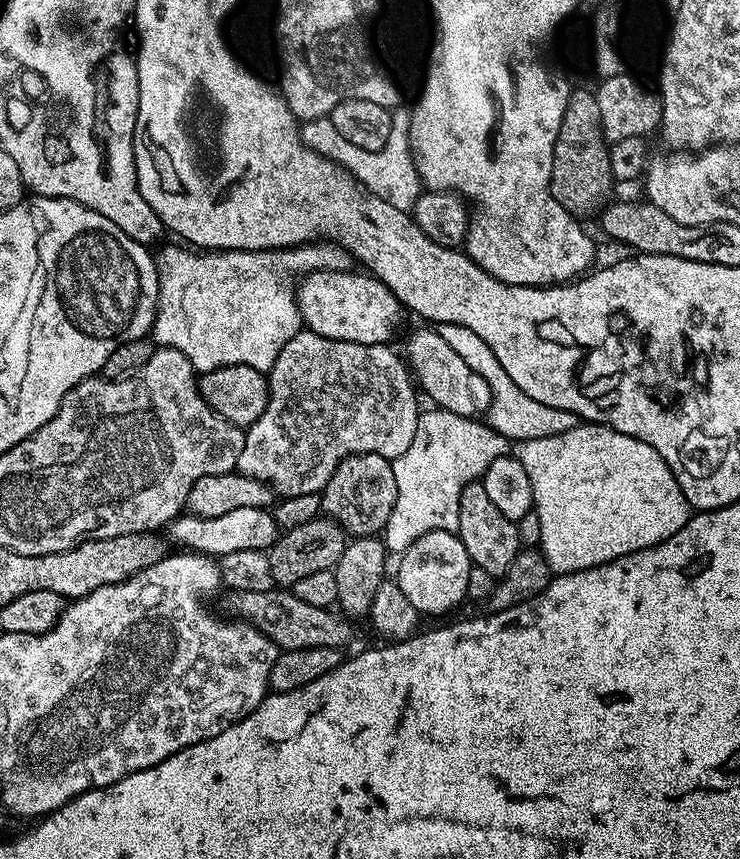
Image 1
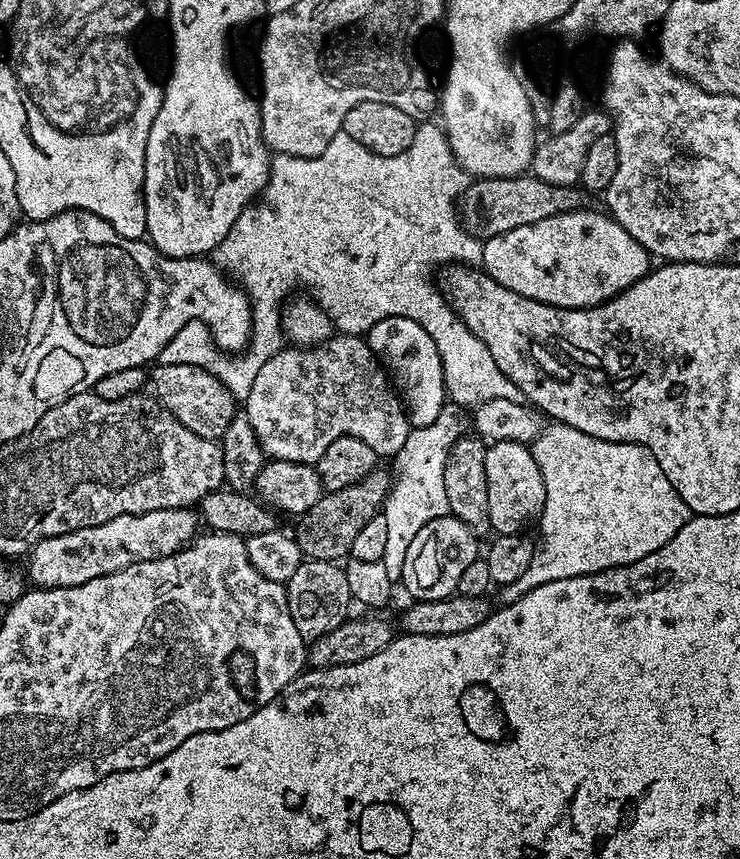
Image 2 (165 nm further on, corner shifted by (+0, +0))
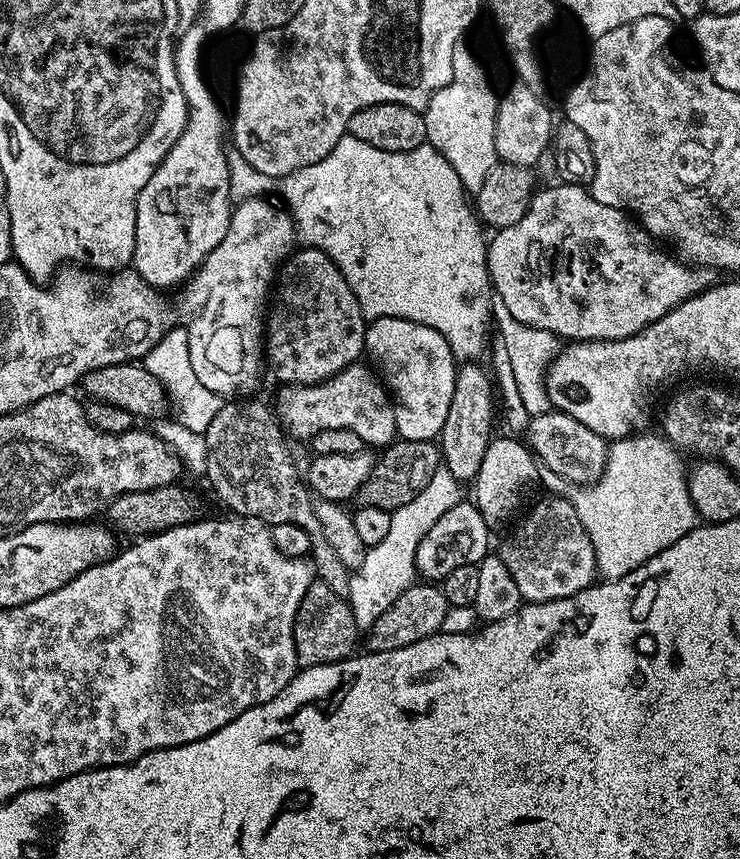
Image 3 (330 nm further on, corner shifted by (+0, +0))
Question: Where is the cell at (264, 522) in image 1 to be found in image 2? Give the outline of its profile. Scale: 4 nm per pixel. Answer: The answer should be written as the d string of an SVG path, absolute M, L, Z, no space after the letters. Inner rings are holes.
M163 508L142 514L122 514L98 526L40 540L27 553L26 576L31 583L33 580L36 588L82 586L82 582L114 574L126 566L181 552L196 539L196 527L201 527L201 524L201 517L192 508Z

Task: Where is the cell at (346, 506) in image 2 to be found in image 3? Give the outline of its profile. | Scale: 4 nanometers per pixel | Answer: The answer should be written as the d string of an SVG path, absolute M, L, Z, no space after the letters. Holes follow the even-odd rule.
M397 439L387 445L381 452L383 452L382 456L378 456L375 459L370 478L359 488L356 498L360 504L375 506L378 509L384 509L391 513L406 505L411 499L416 498L422 492L426 483L430 482L434 472L442 466L439 445L435 441Z

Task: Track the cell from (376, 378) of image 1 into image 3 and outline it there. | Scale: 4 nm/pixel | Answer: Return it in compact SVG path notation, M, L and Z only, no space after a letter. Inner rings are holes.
M357 362L346 366L331 380L324 380L320 384L293 384L279 390L281 392L276 396L274 412L289 437L297 436L308 442L322 430L345 428L354 430L354 434L358 434L358 438L362 438L368 446L387 446L397 439L394 401L387 387L367 363Z

